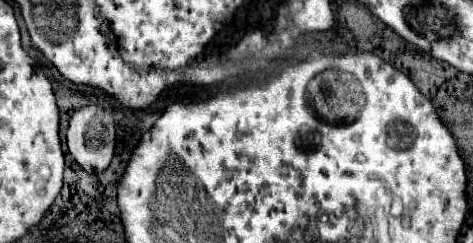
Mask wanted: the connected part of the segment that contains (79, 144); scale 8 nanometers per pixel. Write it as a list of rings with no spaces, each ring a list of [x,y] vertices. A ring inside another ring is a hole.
[[[91,103],[85,107],[79,107],[69,121],[67,129],[67,147],[69,153],[75,157],[75,161],[85,171],[105,171],[111,163],[113,149],[115,149],[115,121],[113,121],[113,109],[105,107],[101,103]]]

